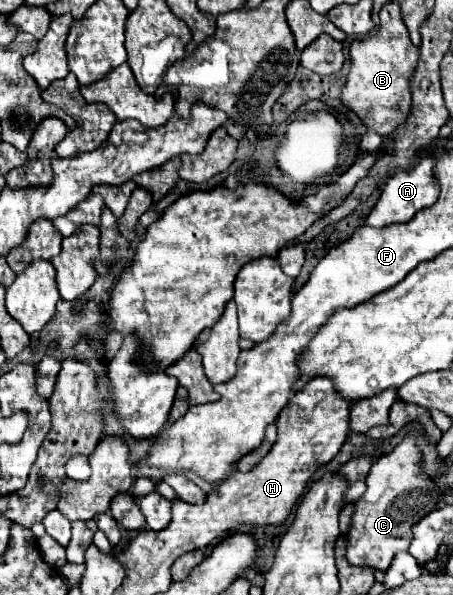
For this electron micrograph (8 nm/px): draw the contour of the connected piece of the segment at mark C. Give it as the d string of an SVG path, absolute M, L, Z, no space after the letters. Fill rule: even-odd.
M411 432L403 438L393 452L377 458L367 474L367 490L361 498L355 500L351 526L347 532L347 560L351 566L383 570L391 566L391 560L397 552L403 552L411 544L411 526L419 522L423 516L437 509L437 482L421 478L421 452L415 444L415 436L419 432Z

